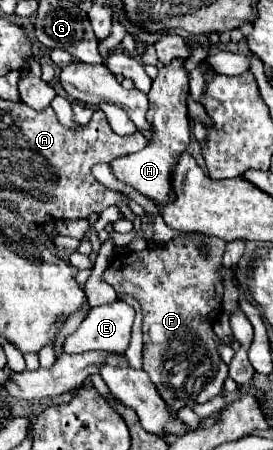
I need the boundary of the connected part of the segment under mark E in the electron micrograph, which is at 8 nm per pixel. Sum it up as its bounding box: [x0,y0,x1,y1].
[62,299,134,355]

